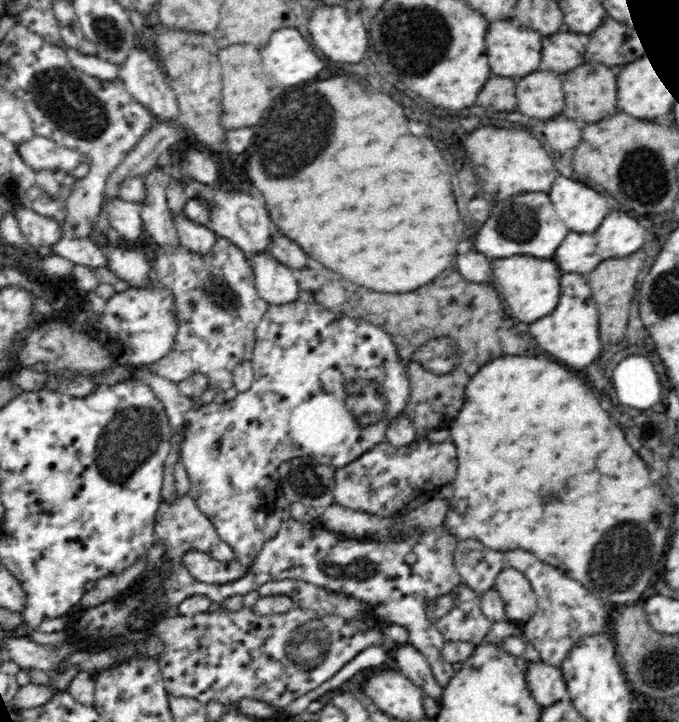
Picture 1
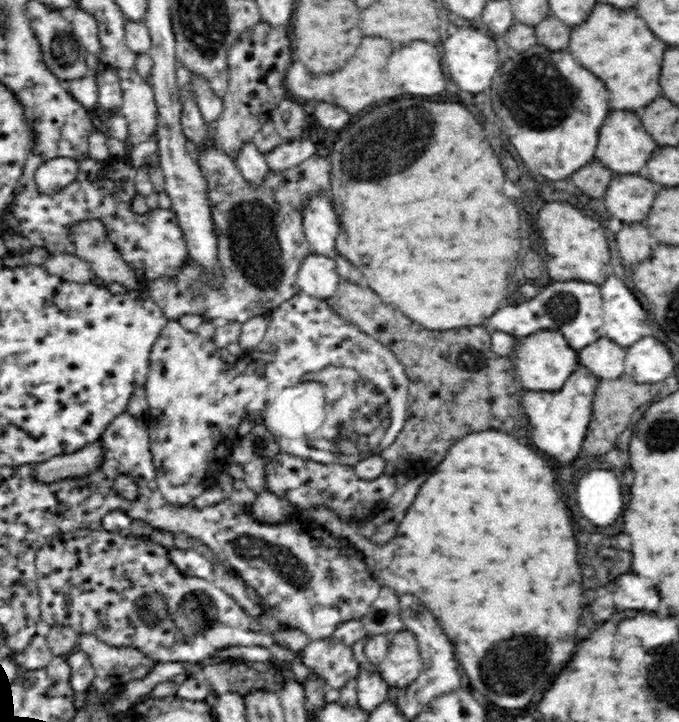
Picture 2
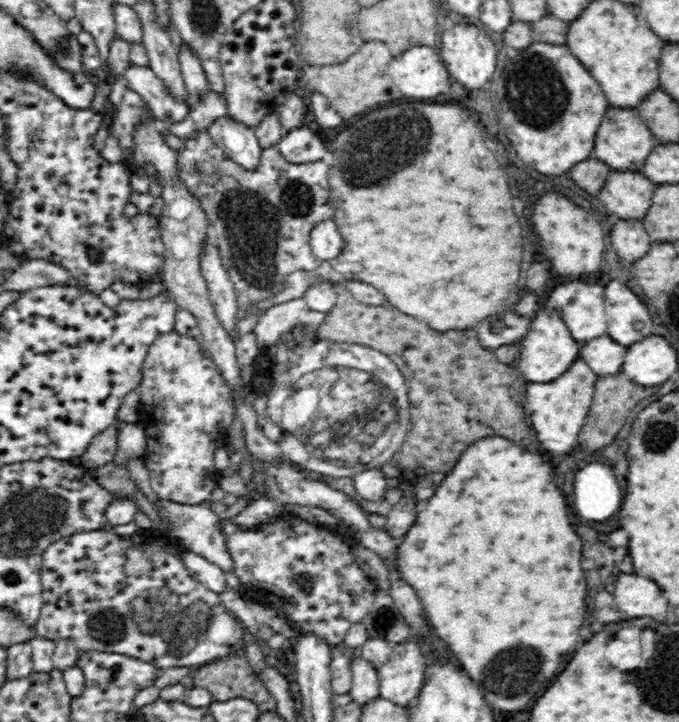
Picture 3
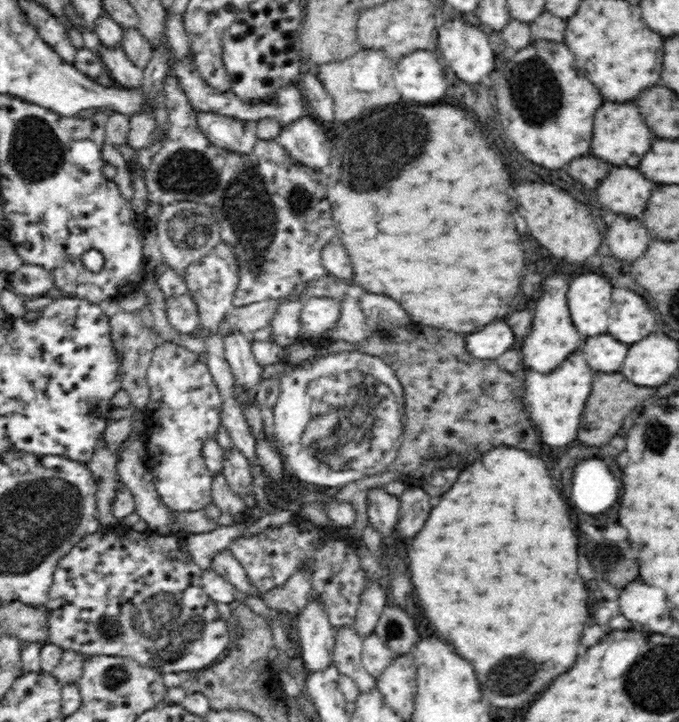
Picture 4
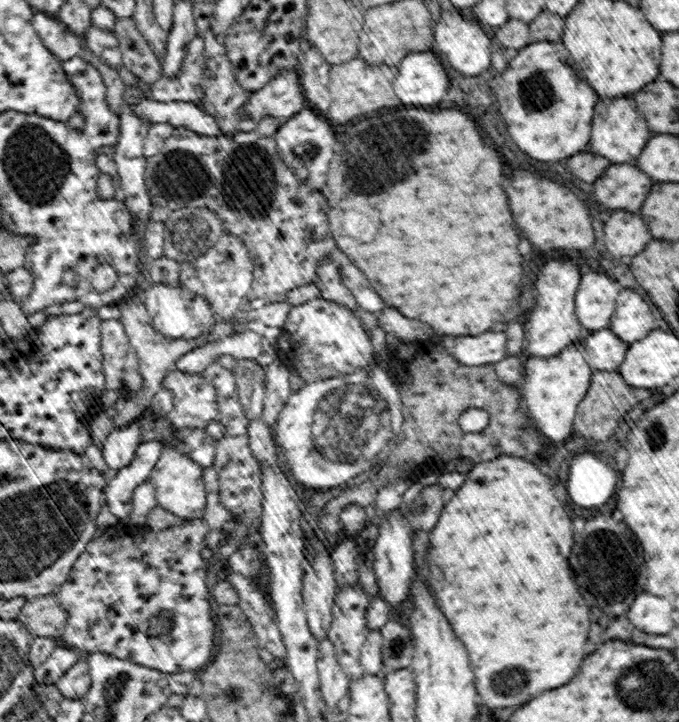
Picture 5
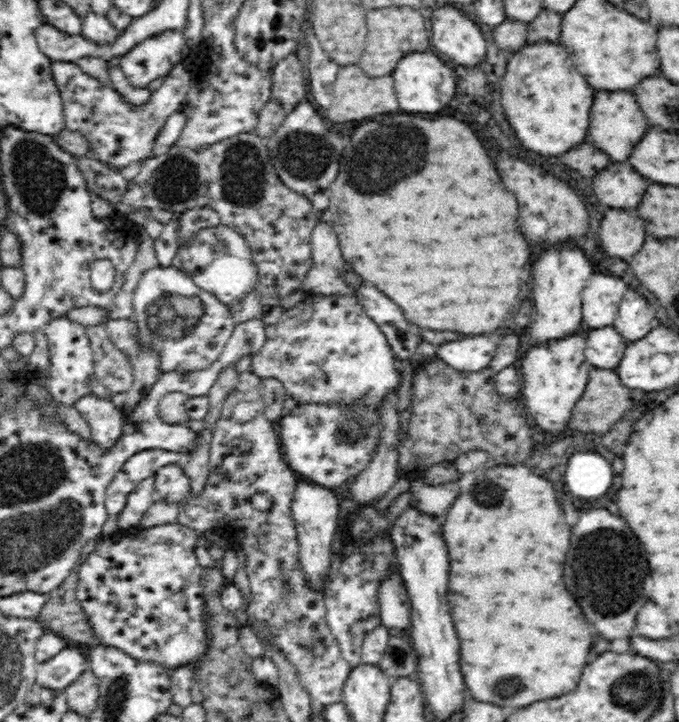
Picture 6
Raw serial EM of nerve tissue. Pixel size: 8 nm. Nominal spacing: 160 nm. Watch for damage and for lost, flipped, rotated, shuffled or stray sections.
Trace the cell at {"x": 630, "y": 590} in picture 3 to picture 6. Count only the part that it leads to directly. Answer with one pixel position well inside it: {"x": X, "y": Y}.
{"x": 653, "y": 623}

